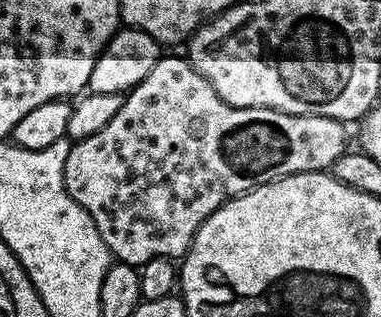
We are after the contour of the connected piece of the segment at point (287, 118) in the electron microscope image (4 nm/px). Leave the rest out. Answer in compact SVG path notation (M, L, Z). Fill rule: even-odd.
M163 55L153 67L153 71L149 71L149 75L145 75L145 79L141 79L141 83L124 96L121 111L117 111L117 115L113 115L113 119L109 119L109 123L105 123L105 127L101 127L101 131L97 131L97 135L89 135L72 144L69 155L65 159L63 178L69 195L81 207L85 207L85 211L89 211L97 231L101 231L101 239L105 239L105 243L111 249L112 258L124 265L141 267L145 263L149 263L149 259L157 259L158 257L182 259L186 257L187 248L193 243L193 239L199 228L205 223L205 219L209 219L209 215L213 215L213 211L217 211L231 198L240 197L250 189L256 189L259 185L281 179L285 175L330 170L334 166L335 160L348 152L347 129L348 126L344 122L321 115L289 115L285 111L266 109L256 105L253 107L233 107L229 103L225 103L221 99L221 95L217 95L217 91L209 83L209 79L205 79L205 75L201 75L193 68L186 56L167 57L167 55Z

